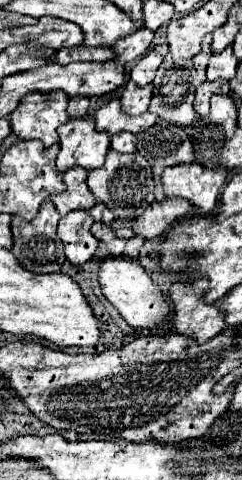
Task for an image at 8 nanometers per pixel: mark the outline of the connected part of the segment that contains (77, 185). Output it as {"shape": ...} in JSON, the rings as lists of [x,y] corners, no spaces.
{"shape":[[[71,167],[69,171],[63,173],[67,191],[63,191],[59,195],[51,195],[51,201],[55,203],[55,207],[61,215],[67,215],[75,209],[87,211],[95,205],[95,197],[89,191],[85,179],[87,179],[87,169],[81,169],[81,167]]]}

